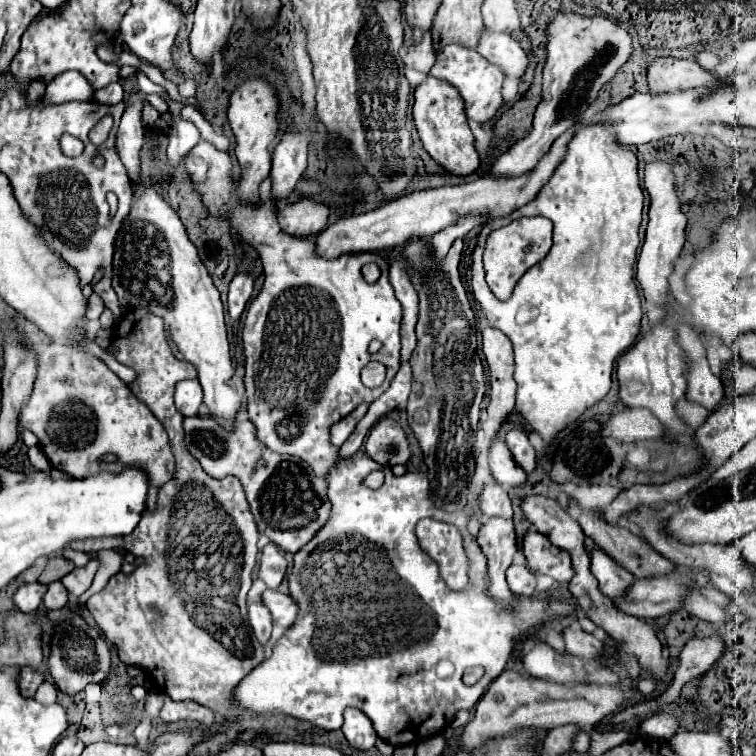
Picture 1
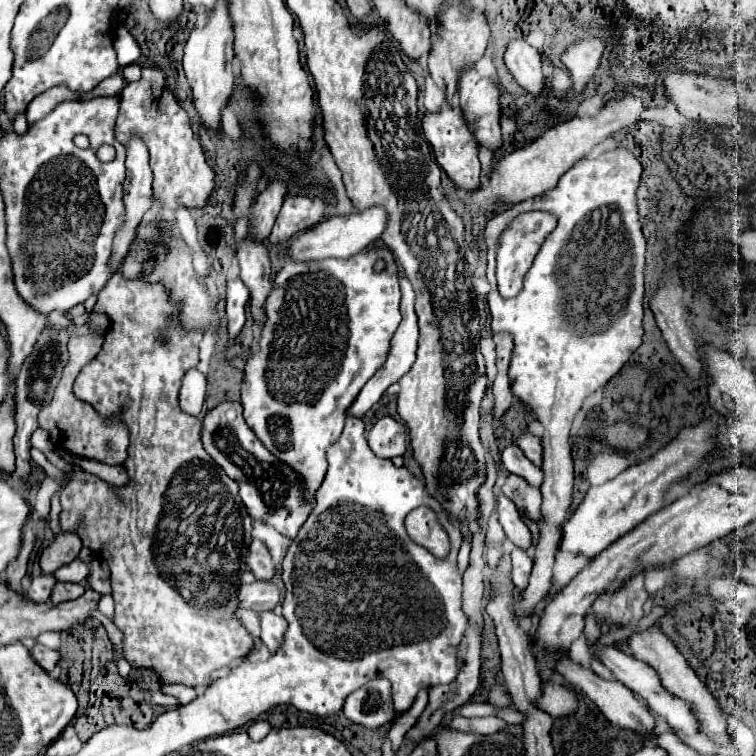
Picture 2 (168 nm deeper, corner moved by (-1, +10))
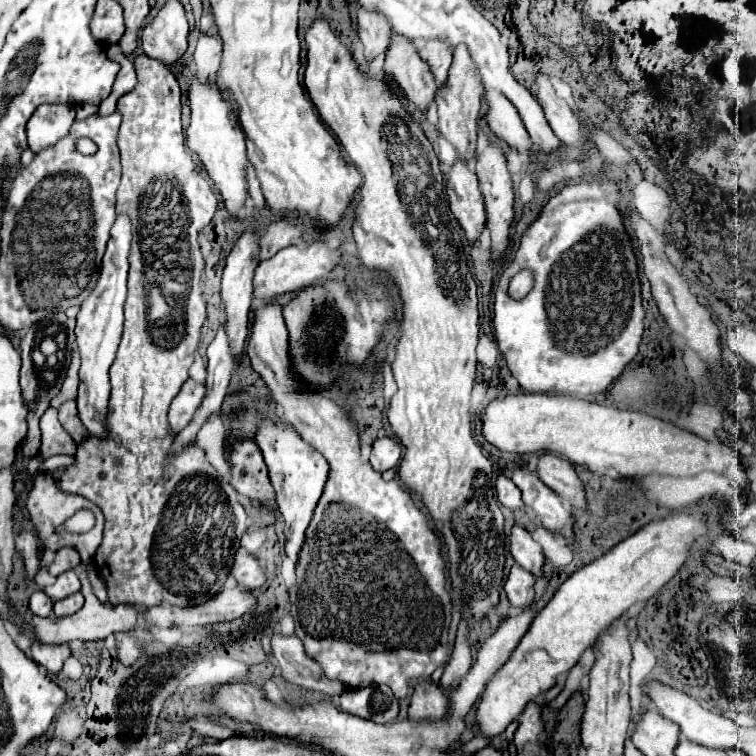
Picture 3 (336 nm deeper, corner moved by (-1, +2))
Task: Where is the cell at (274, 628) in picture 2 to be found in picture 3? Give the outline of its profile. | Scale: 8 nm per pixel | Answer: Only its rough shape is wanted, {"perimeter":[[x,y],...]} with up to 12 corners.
{"perimeter":[[273,634],[271,648],[283,680],[343,694],[319,664],[305,656],[297,636]]}

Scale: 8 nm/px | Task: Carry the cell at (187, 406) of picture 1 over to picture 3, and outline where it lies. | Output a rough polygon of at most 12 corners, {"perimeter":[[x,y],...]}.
{"perimeter":[[187,380],[169,408],[169,424],[179,432],[199,410],[205,384]]}

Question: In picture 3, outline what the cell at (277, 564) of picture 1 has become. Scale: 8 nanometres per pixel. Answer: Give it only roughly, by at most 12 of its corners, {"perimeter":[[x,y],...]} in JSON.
{"perimeter":[[239,550],[231,574],[247,590],[259,588],[265,570],[247,550]]}

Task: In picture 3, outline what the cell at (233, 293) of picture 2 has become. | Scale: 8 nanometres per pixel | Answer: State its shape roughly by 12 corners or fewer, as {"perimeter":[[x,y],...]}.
{"perimeter":[[219,326],[207,348],[207,394],[175,450],[195,440],[201,424],[219,412],[237,366]]}

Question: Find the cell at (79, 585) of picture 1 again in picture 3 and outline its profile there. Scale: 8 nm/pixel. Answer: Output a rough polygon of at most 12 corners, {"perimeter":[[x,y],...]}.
{"perimeter":[[75,570],[63,572],[45,588],[51,600],[81,590]]}

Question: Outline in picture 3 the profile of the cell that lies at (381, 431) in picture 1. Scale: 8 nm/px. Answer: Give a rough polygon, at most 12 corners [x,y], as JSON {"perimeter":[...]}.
{"perimeter":[[383,436],[373,442],[371,466],[377,472],[395,468],[401,444]]}

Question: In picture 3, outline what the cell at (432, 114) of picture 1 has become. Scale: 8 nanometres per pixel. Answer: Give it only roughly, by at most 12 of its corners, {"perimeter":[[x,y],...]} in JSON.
{"perimeter":[[463,158],[447,174],[453,216],[469,242],[485,228],[479,178]]}

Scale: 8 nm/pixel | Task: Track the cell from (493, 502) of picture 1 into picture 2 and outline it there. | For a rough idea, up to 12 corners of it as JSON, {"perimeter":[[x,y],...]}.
{"perimeter":[[499,494],[497,510],[507,538],[527,550],[531,532],[517,506]]}

